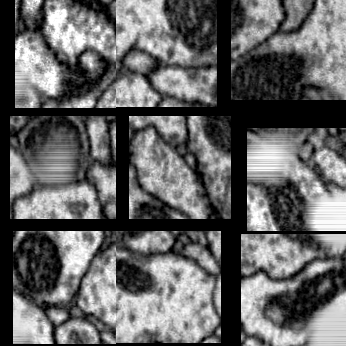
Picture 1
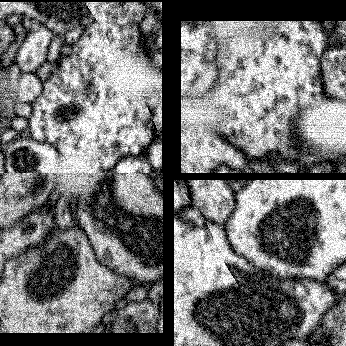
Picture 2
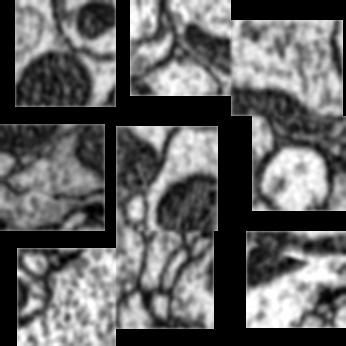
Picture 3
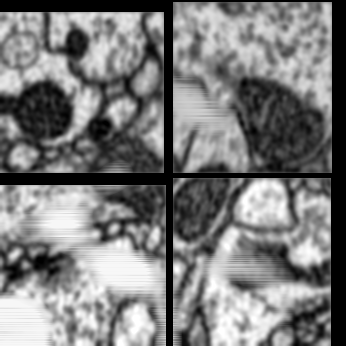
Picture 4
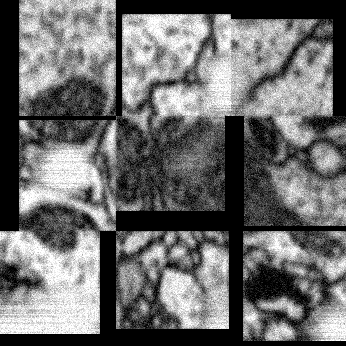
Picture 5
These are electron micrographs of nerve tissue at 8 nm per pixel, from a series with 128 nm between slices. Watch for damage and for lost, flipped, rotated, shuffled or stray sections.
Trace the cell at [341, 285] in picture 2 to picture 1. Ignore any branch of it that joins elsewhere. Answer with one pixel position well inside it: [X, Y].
[138, 62]

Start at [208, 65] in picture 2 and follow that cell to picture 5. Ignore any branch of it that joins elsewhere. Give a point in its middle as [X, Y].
[235, 44]

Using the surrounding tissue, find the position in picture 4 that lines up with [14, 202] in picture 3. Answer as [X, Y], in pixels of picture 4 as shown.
[7, 198]

